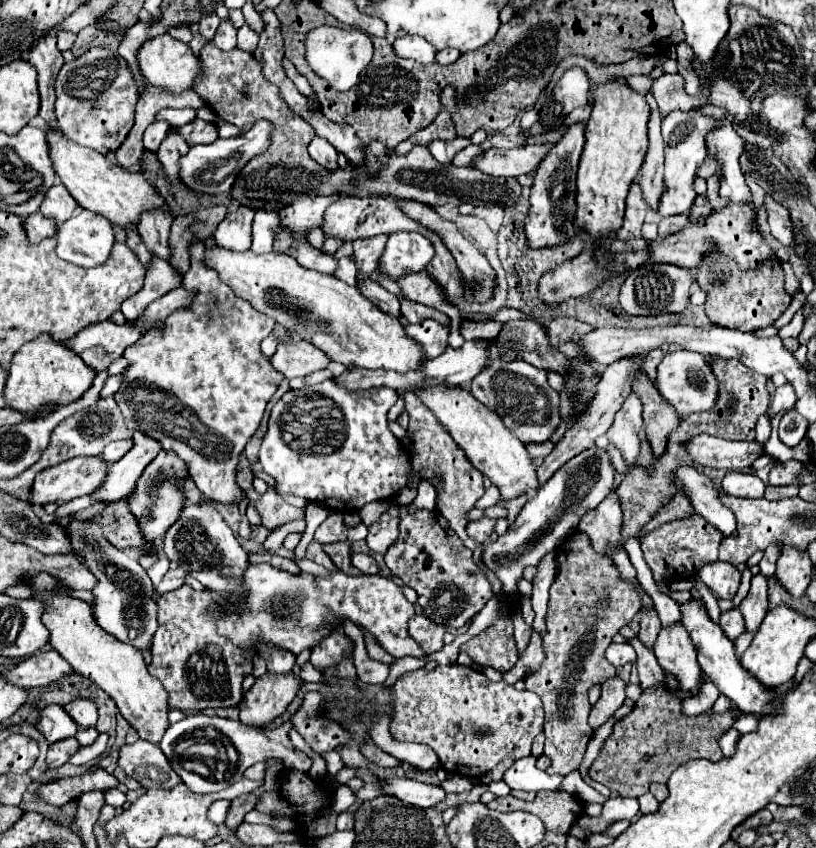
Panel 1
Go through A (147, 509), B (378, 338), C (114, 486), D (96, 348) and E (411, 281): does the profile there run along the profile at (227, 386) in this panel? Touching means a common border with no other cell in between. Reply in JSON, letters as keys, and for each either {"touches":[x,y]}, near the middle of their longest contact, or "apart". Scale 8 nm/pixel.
{"A":{"touches":[179,458]},"B":{"touches":[235,293]},"C":{"touches":[150,437]},"D":{"touches":[131,344]},"E":"apart"}

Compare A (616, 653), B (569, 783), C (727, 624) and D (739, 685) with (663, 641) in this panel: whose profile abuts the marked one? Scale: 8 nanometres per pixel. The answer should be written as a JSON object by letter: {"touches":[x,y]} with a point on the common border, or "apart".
{"A":"apart","B":"apart","C":"apart","D":{"touches":[694,645]}}

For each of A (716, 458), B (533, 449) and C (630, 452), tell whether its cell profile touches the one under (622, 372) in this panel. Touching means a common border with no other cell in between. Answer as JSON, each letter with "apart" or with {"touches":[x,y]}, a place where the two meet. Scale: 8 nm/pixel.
{"A":"apart","B":{"touches":[549,453]},"C":{"touches":[617,411]}}

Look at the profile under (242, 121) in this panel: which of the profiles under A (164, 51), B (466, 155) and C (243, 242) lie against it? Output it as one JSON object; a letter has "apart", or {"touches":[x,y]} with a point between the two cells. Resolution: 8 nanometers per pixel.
{"A":{"touches":[203,71]},"B":{"touches":[459,166]},"C":{"touches":[246,206]}}

